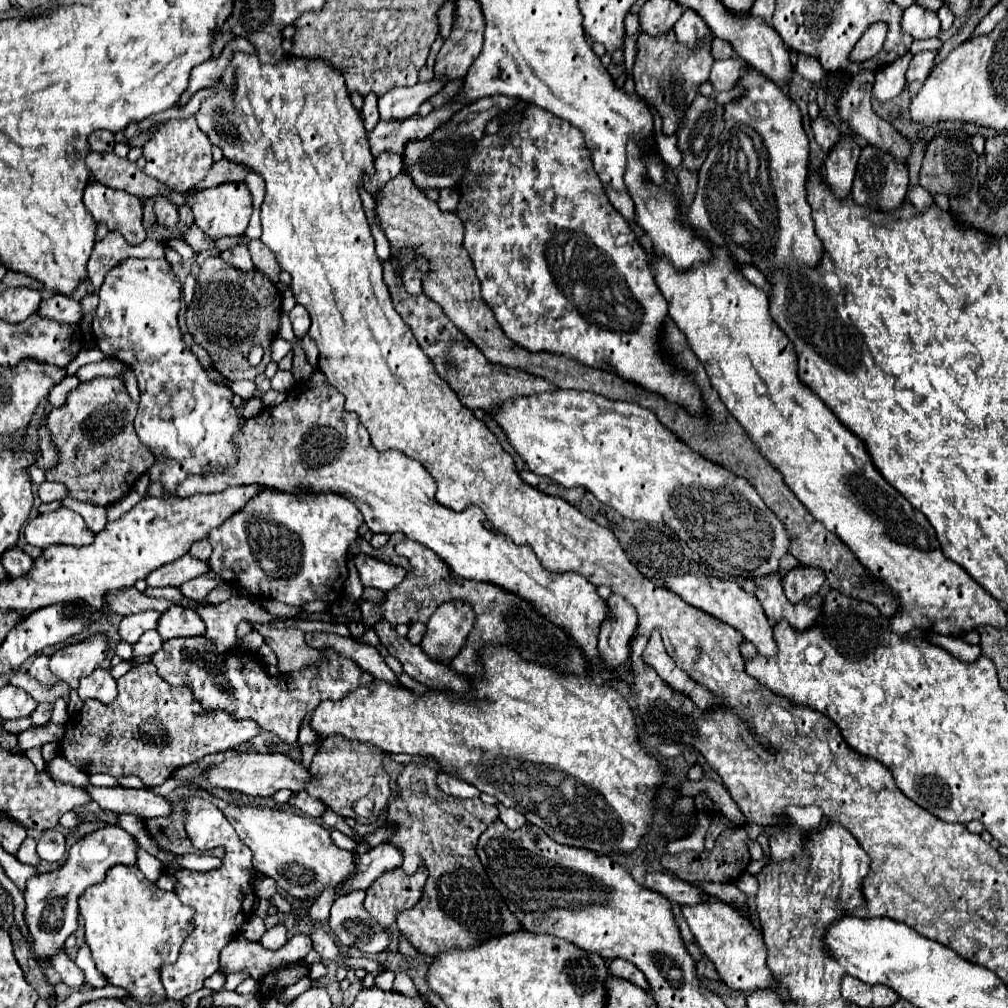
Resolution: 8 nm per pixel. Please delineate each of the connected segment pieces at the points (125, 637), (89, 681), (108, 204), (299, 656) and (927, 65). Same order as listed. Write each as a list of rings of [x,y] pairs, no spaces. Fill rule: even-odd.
[[[146,611],[146,613],[136,613],[136,615],[128,615],[122,619],[120,627],[118,627],[118,635],[122,641],[134,645],[142,633],[156,629],[156,621],[158,621],[160,613],[156,611]]]
[[[94,669],[92,675],[80,679],[78,687],[80,699],[100,699],[102,703],[112,703],[116,699],[116,681],[108,669]]]
[[[90,181],[84,191],[84,203],[96,221],[106,223],[110,231],[122,233],[130,245],[140,245],[146,239],[138,197]]]
[[[266,623],[252,625],[260,635],[264,635],[266,645],[276,653],[278,669],[282,673],[294,673],[310,665],[320,665],[326,657],[324,651],[312,649],[304,641],[304,631],[300,629],[272,629]]]
[[[920,51],[920,53],[916,53],[912,57],[912,61],[910,61],[908,71],[906,71],[906,81],[908,83],[912,83],[912,81],[924,83],[926,77],[928,77],[928,73],[930,73],[930,69],[932,69],[934,57],[936,57],[934,51]]]

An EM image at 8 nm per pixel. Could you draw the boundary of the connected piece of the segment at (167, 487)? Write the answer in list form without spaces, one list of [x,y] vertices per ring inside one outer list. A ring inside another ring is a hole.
[[[124,259],[116,265],[104,279],[98,297],[98,309],[92,319],[92,331],[98,343],[98,349],[104,355],[114,355],[120,361],[128,363],[134,371],[140,387],[140,407],[134,421],[136,435],[144,447],[156,457],[156,463],[148,469],[150,481],[162,483],[166,495],[174,493],[176,487],[188,475],[206,475],[220,469],[234,467],[238,463],[238,449],[234,435],[242,429],[242,419],[238,417],[236,407],[232,405],[234,393],[228,387],[220,387],[208,381],[206,371],[190,349],[182,343],[182,333],[178,329],[178,311],[180,311],[180,281],[172,273],[166,259]]]

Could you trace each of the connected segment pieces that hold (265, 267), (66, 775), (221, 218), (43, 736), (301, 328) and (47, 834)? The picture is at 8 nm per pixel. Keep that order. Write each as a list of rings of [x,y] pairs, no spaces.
[[[246,239],[246,241],[248,241],[248,249],[256,269],[268,275],[268,279],[272,279],[274,283],[278,283],[280,267],[276,267],[276,259],[272,259],[272,251],[268,251],[268,247],[264,247],[260,239]]]
[[[62,755],[54,757],[54,759],[48,763],[46,769],[48,769],[48,773],[52,775],[54,781],[68,783],[68,785],[76,785],[76,787],[80,787],[80,789],[84,789],[84,791],[90,787],[90,779],[88,779],[88,775],[86,775],[84,771],[72,767]]]
[[[222,183],[220,187],[200,189],[192,197],[172,195],[172,199],[176,199],[178,205],[188,203],[194,213],[194,223],[212,239],[244,235],[248,221],[250,221],[250,215],[252,215],[252,195],[244,183]]]
[[[46,723],[40,727],[32,725],[30,729],[26,729],[24,733],[18,735],[18,741],[20,741],[20,747],[26,751],[32,747],[42,747],[48,741],[60,741],[62,731],[64,731],[62,725],[52,725],[52,723]]]
[[[296,305],[292,311],[290,311],[290,321],[292,321],[292,327],[294,327],[294,333],[296,337],[304,337],[308,333],[308,327],[310,327],[310,315],[304,307]]]
[[[52,829],[52,831],[44,831],[38,837],[38,855],[40,859],[48,861],[48,863],[58,863],[64,859],[66,855],[66,839],[62,835],[62,831]]]

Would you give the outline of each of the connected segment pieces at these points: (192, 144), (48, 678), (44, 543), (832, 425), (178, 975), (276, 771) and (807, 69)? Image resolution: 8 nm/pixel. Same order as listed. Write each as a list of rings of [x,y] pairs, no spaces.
[[[196,115],[188,117],[188,119],[180,119],[180,121],[166,121],[160,125],[152,125],[150,127],[150,139],[148,143],[142,147],[144,151],[144,159],[146,159],[146,167],[144,173],[154,177],[160,183],[166,183],[168,191],[176,191],[176,193],[186,193],[190,189],[194,189],[212,169],[212,143],[208,139],[208,135],[198,127],[196,123]]]
[[[44,653],[34,659],[34,663],[28,669],[28,675],[34,677],[42,685],[50,685],[52,687],[52,685],[58,683],[58,679],[48,671],[48,655],[44,655]]]
[[[60,507],[58,511],[38,515],[26,525],[26,541],[34,547],[46,549],[50,545],[88,545],[94,539],[94,533],[86,527],[82,515]]]
[[[712,245],[712,247],[716,249],[714,259],[708,261],[708,263],[694,263],[694,267],[692,267],[690,271],[686,271],[686,273],[678,273],[678,271],[672,267],[672,263],[670,263],[668,259],[654,259],[654,261],[652,261],[654,267],[656,267],[656,283],[658,283],[662,295],[664,295],[666,301],[668,301],[668,313],[670,313],[670,317],[676,321],[676,325],[688,335],[688,343],[690,343],[692,351],[696,351],[698,359],[704,363],[712,387],[718,391],[718,395],[720,395],[722,403],[726,405],[726,409],[728,409],[728,411],[734,415],[734,419],[744,427],[744,431],[748,433],[748,437],[752,439],[752,443],[758,447],[758,451],[782,473],[786,485],[798,495],[798,499],[800,499],[800,501],[804,503],[804,507],[812,513],[812,517],[818,519],[828,531],[836,533],[836,535],[852,549],[852,553],[856,555],[856,559],[858,559],[860,563],[864,563],[864,567],[866,567],[880,583],[884,583],[892,593],[896,593],[896,599],[900,601],[900,607],[898,607],[896,615],[890,617],[890,631],[894,631],[894,633],[898,633],[898,635],[904,635],[904,633],[908,633],[912,627],[918,627],[918,629],[922,629],[922,631],[928,631],[928,629],[930,629],[932,633],[938,633],[938,635],[960,637],[960,631],[966,633],[966,631],[978,629],[980,625],[992,625],[992,627],[1004,629],[1004,627],[1006,627],[1006,609],[1004,609],[988,591],[984,591],[984,587],[980,587],[980,585],[968,575],[968,571],[966,571],[962,565],[954,563],[952,559],[948,559],[948,557],[942,553],[940,543],[938,543],[938,537],[936,537],[936,531],[934,531],[934,527],[930,525],[930,521],[926,519],[926,515],[924,515],[922,511],[914,509],[914,507],[912,507],[884,477],[882,477],[882,473],[876,471],[876,465],[872,463],[870,453],[868,453],[864,441],[862,441],[860,437],[856,437],[854,433],[850,433],[850,429],[846,429],[846,425],[828,409],[828,405],[824,405],[824,401],[822,401],[818,395],[814,395],[814,391],[810,391],[808,385],[804,385],[804,383],[800,381],[800,377],[798,377],[798,355],[796,355],[796,351],[794,351],[792,341],[784,335],[784,331],[780,331],[780,327],[778,327],[776,321],[772,319],[770,307],[768,307],[768,297],[764,295],[764,291],[760,291],[760,289],[754,287],[750,281],[746,281],[744,275],[738,275],[738,273],[736,273],[734,263],[732,263],[730,253],[728,253],[726,247],[718,247],[718,245]]]
[[[226,827],[226,831],[220,829],[220,841],[224,843],[226,855],[222,859],[222,867],[198,873],[198,871],[188,871],[188,869],[166,869],[170,877],[176,879],[174,893],[184,905],[194,907],[194,931],[188,933],[180,947],[178,961],[174,965],[164,967],[160,973],[162,985],[166,989],[168,999],[184,999],[198,989],[204,987],[204,979],[210,977],[212,973],[220,971],[220,953],[222,949],[238,935],[238,915],[240,915],[240,931],[242,925],[248,921],[254,905],[254,887],[252,887],[252,851],[240,843],[233,827]]]
[[[240,753],[238,757],[224,759],[222,763],[208,767],[204,771],[204,779],[212,787],[220,787],[226,791],[238,791],[248,797],[270,797],[278,789],[292,789],[300,791],[310,781],[310,771],[306,771],[300,763],[294,763],[294,759],[282,755],[282,753]]]
[[[798,53],[798,61],[796,61],[794,69],[796,69],[798,75],[802,75],[804,79],[808,79],[812,83],[818,83],[820,75],[824,75],[824,69],[820,67],[818,59],[810,57],[810,55],[804,55],[804,53]]]

